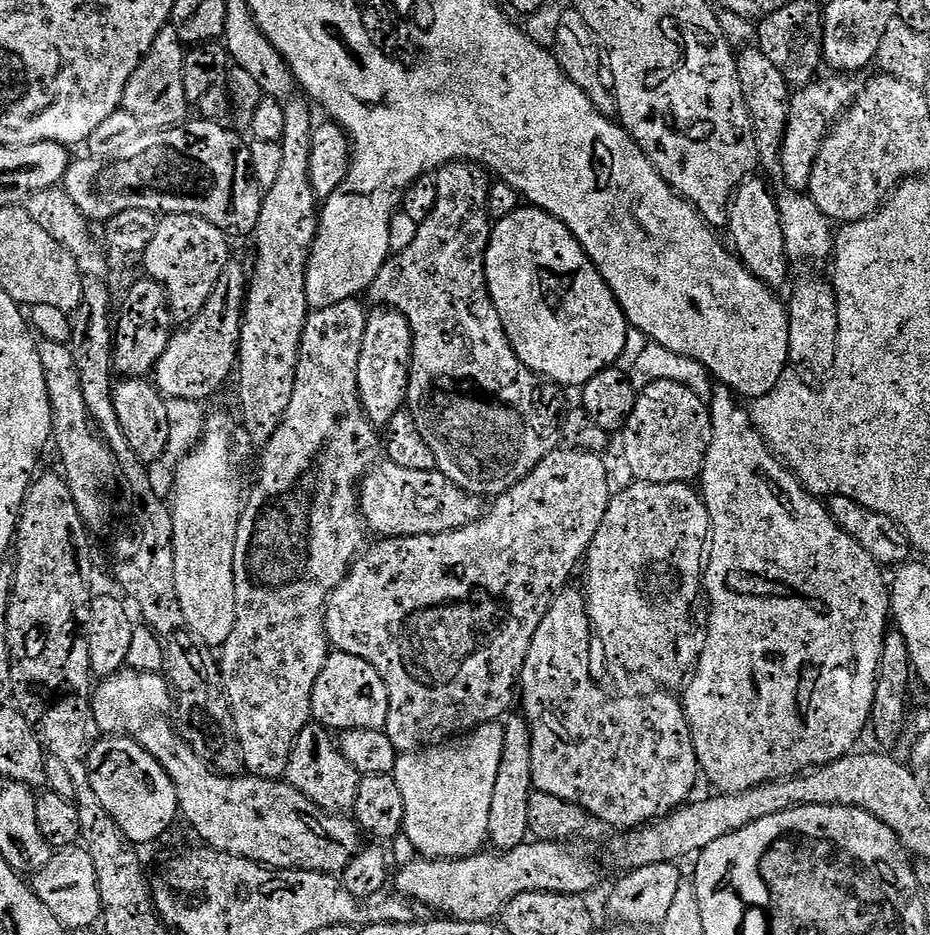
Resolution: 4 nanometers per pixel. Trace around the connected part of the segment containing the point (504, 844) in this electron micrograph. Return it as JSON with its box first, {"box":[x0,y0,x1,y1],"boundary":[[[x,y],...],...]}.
{"box":[488,714,532,850],"boundary":[[[516,714],[503,721],[504,733],[502,760],[498,765],[497,781],[494,782],[493,801],[490,802],[490,826],[488,840],[496,850],[517,848],[529,837],[528,802],[532,787],[532,739],[530,726],[523,715]]]}

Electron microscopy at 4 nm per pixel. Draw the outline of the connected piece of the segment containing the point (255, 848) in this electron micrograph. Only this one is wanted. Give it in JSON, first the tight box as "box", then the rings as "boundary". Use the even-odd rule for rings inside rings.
{"box":[138,718,362,874],"boundary":[[[168,718],[149,719],[139,732],[138,742],[164,767],[168,777],[174,782],[176,797],[180,803],[179,815],[183,819],[185,816],[192,823],[193,830],[204,839],[201,841],[207,847],[215,848],[217,852],[228,852],[231,856],[241,856],[255,864],[265,864],[267,868],[297,868],[303,872],[329,874],[343,873],[350,861],[361,851],[362,829],[355,819],[324,811],[311,798],[303,796],[297,788],[293,788],[283,779],[263,780],[261,776],[251,774],[224,776],[198,756]]]}

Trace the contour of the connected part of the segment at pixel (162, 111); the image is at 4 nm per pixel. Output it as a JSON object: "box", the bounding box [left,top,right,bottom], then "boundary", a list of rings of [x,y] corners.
{"box":[122,26,190,129],"boundary":[[[166,26],[160,31],[158,38],[154,38],[154,46],[150,46],[150,50],[144,55],[138,70],[130,74],[130,82],[126,82],[122,108],[123,111],[134,114],[134,118],[138,118],[141,129],[174,128],[189,119],[190,103],[183,85],[185,53],[185,43],[180,40],[173,27]]]}

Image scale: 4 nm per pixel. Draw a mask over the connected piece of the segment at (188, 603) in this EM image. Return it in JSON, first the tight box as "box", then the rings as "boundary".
{"box":[170,415,242,649],"boundary":[[[209,415],[200,443],[175,465],[176,497],[170,500],[173,516],[174,582],[177,600],[185,615],[185,625],[209,648],[219,649],[230,638],[236,617],[234,590],[234,546],[242,511],[240,480],[232,461],[232,432],[224,416]]]}

